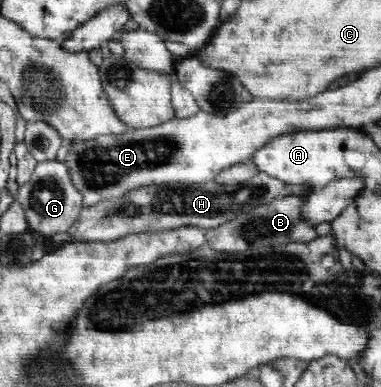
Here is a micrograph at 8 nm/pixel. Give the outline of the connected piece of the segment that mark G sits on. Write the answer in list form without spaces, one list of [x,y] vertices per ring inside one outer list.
[[[63,161],[38,162],[30,179],[17,189],[16,201],[22,204],[29,231],[39,238],[50,239],[56,233],[68,231],[83,209],[83,194],[71,179],[70,167]]]

